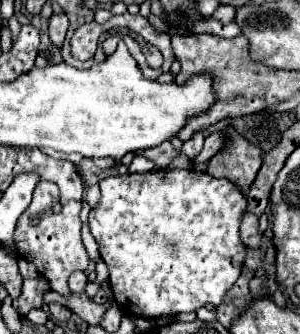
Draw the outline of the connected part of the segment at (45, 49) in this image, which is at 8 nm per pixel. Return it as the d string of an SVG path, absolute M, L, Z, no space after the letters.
M41 32L41 46L39 46L39 54L37 54L35 66L51 66L51 64L59 64L59 62L63 62L61 48L51 44L47 32Z

